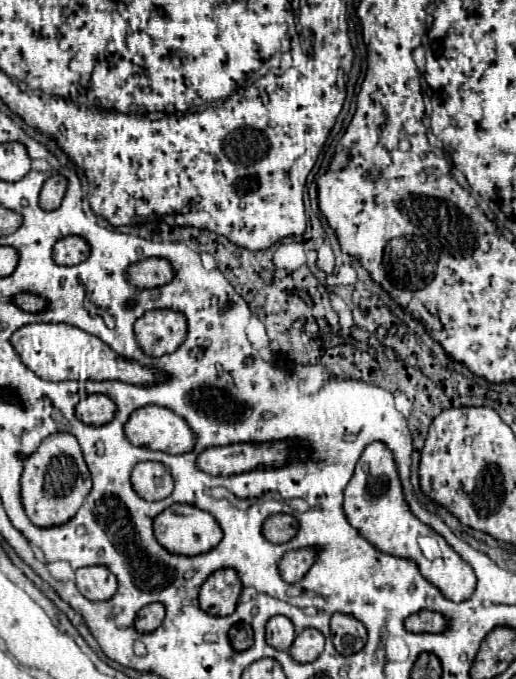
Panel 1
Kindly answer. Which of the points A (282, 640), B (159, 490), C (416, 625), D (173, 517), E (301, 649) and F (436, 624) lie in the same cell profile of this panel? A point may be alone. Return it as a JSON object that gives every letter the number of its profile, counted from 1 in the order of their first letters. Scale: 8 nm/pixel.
{"A":1,"B":2,"C":3,"D":4,"E":5,"F":3}

